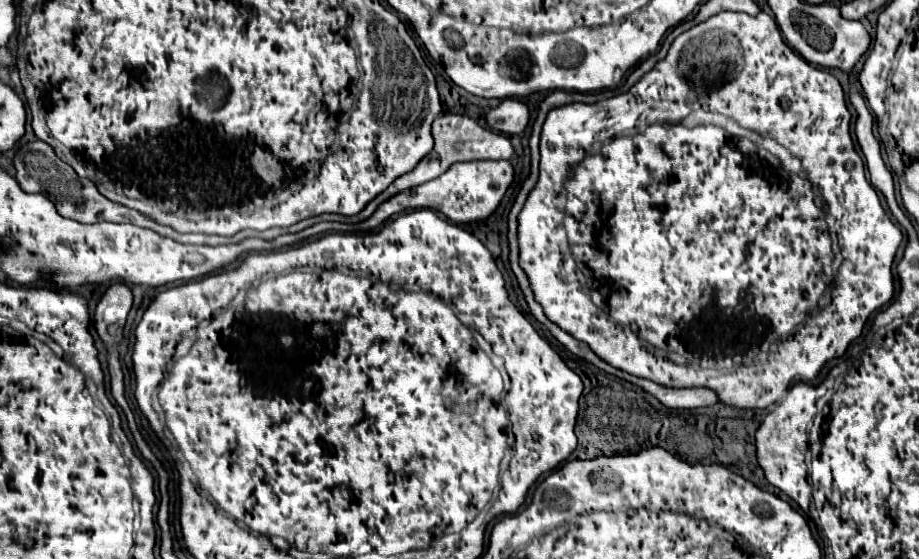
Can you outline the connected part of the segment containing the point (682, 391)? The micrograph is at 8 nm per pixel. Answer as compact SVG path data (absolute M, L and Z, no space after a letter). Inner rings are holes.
M630 374L620 376L620 378L644 388L668 408L700 408L700 406L712 406L718 402L718 396L716 392L712 392L712 388L668 388L652 380L636 378Z

